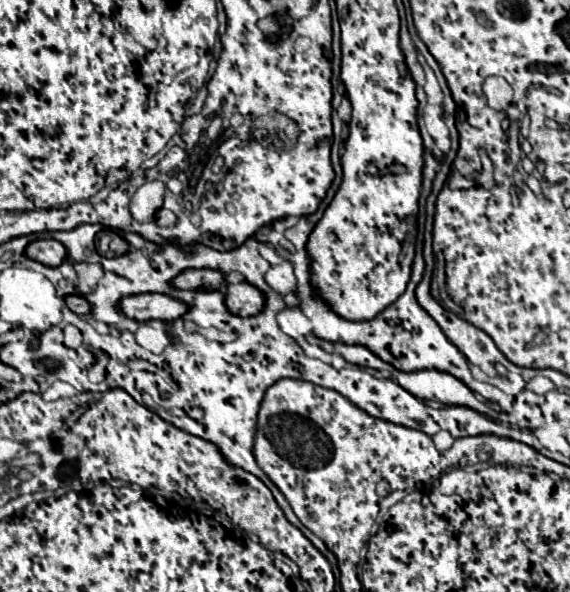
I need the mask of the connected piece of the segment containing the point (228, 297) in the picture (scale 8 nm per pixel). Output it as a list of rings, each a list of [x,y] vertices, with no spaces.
[[[242,281],[242,283],[228,283],[226,285],[226,293],[224,293],[224,301],[226,307],[232,315],[240,315],[240,317],[250,317],[256,315],[262,309],[262,293],[252,287],[250,283]]]

